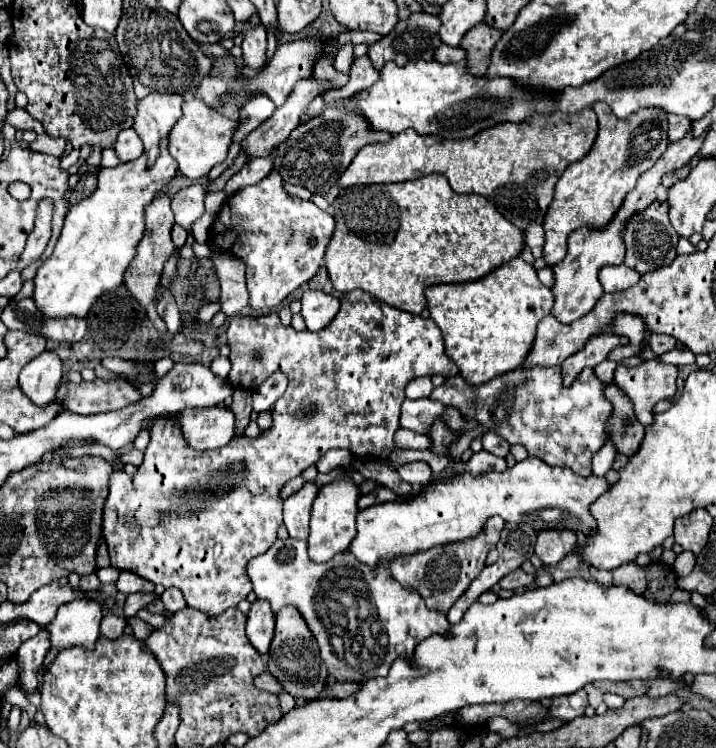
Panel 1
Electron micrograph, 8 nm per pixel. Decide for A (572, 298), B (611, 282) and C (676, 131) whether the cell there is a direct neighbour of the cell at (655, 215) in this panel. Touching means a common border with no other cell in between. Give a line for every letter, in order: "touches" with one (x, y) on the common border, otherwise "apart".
A: touches (628, 223)
B: touches (631, 269)
C: apart

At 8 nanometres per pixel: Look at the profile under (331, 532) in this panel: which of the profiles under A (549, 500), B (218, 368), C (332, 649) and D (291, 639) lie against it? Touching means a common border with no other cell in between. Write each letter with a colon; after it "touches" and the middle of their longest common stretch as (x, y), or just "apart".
A: touches (356, 530)
B: apart
C: touches (322, 561)
D: apart

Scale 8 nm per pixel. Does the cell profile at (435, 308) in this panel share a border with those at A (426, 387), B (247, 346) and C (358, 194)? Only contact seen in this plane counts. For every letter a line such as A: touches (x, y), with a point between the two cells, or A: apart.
A: apart
B: touches (443, 344)
C: touches (463, 281)

